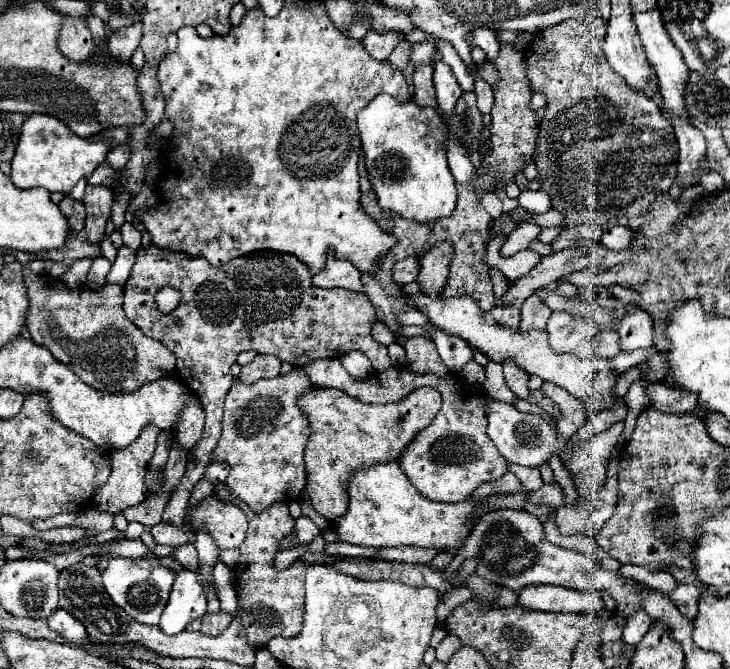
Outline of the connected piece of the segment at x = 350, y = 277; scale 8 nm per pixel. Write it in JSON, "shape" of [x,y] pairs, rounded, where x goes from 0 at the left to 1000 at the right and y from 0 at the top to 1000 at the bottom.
{"shape":[[[459,378],[448,381],[445,402],[440,402],[434,411],[429,411],[429,426],[434,429],[470,429],[481,435],[497,435],[492,405],[481,390],[470,390],[459,384]]]}

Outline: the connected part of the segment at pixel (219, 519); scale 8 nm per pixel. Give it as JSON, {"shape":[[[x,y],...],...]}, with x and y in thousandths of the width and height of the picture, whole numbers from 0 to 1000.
{"shape":[[[295,740],[275,749],[264,764],[267,794],[281,788],[297,809],[300,821],[322,821],[333,812],[338,794],[336,767],[316,749],[305,749]]]}

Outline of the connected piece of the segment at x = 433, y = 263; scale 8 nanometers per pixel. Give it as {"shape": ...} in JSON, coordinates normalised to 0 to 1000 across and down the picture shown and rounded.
{"shape":[[[612,363],[596,366],[590,375],[585,375],[577,384],[574,414],[571,414],[577,438],[599,441],[599,438],[607,435],[607,429],[612,423],[612,408],[615,408],[618,384],[621,384],[621,372]]]}

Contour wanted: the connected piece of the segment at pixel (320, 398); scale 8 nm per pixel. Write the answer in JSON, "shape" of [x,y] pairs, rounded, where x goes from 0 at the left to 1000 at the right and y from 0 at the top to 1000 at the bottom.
{"shape":[[[429,578],[407,593],[407,605],[421,620],[426,638],[418,668],[421,737],[432,764],[456,779],[473,767],[473,725],[481,704],[544,686],[555,665],[560,665],[560,659],[593,629],[596,617],[601,614],[604,593],[596,581],[577,578],[544,602],[503,605],[478,593],[473,584]]]}

